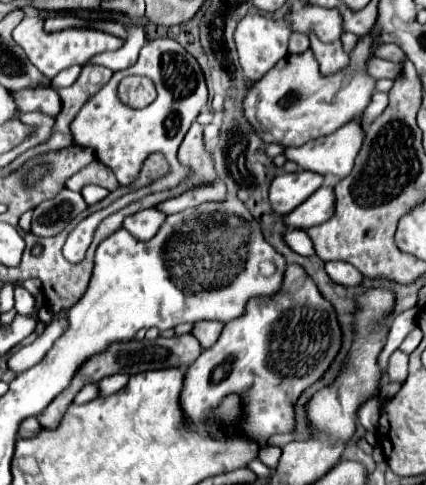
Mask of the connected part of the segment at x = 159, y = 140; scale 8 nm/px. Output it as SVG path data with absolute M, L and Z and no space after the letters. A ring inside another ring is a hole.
M153 39L145 43L135 65L123 71L115 71L109 83L85 101L85 105L71 121L73 143L79 147L95 149L99 161L105 163L115 173L119 183L131 183L139 175L143 159L149 153L159 151L165 155L171 167L167 175L167 189L171 189L189 173L177 161L177 149L187 129L205 107L205 103L207 103L207 87L203 71L195 61L195 57L189 55L173 39ZM127 75L145 75L155 83L157 99L149 107L125 109L125 105L117 99L117 83Z

